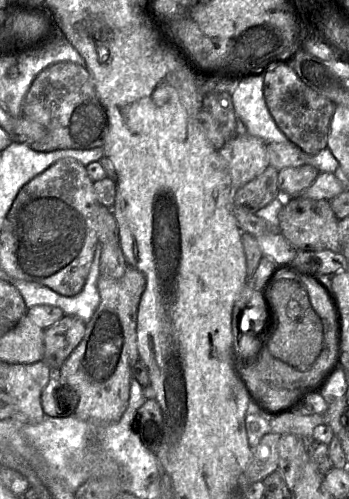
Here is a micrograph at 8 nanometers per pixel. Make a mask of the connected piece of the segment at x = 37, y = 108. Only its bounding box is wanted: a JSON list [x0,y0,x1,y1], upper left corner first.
[21,62,110,152]

